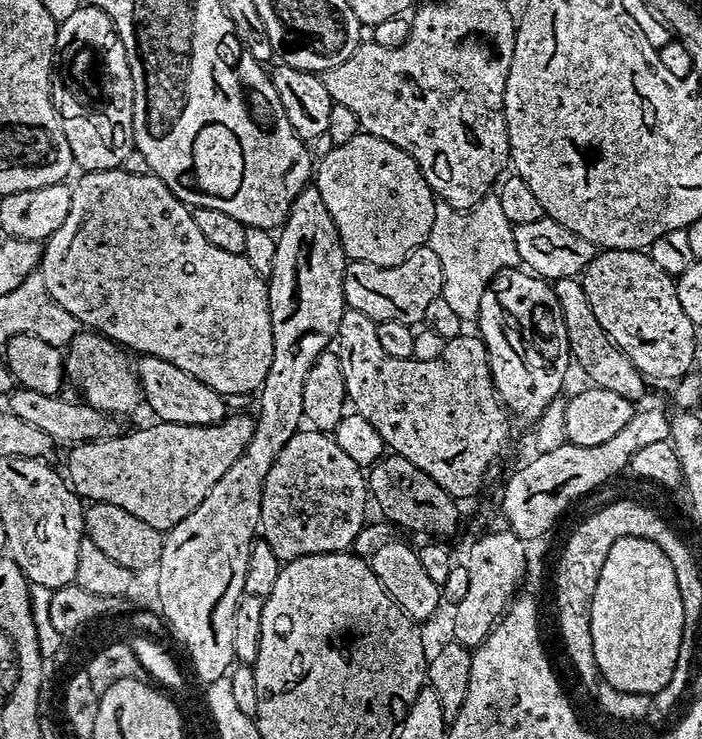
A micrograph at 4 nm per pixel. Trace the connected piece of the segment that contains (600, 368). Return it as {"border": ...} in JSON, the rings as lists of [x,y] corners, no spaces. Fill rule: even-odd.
{"border":[[[567,276],[555,281],[556,297],[562,306],[562,318],[566,322],[566,338],[571,359],[589,376],[591,383],[602,390],[614,390],[622,398],[633,402],[644,392],[646,377],[639,372],[626,358],[626,354],[615,342],[608,337],[606,330],[594,318],[594,310],[590,310],[590,298],[586,298],[583,283],[577,277]]]}

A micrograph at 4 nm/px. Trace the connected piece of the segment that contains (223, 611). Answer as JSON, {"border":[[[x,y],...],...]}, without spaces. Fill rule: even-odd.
{"border":[[[314,186],[303,188],[298,194],[298,198],[294,198],[294,202],[288,211],[288,217],[284,220],[276,236],[274,270],[266,278],[268,301],[270,302],[270,326],[274,334],[274,354],[270,358],[270,370],[266,370],[264,385],[258,390],[258,397],[260,396],[260,416],[257,415],[255,417],[254,434],[250,438],[246,450],[238,458],[238,462],[234,462],[234,466],[230,466],[230,470],[226,470],[226,474],[222,474],[222,478],[218,478],[218,482],[214,482],[210,494],[206,494],[206,498],[202,498],[202,502],[198,502],[198,506],[194,511],[186,514],[186,518],[182,518],[182,522],[178,522],[173,528],[169,528],[163,533],[164,545],[160,555],[160,563],[154,572],[154,575],[156,575],[156,600],[160,603],[160,608],[158,608],[159,615],[162,617],[167,631],[170,634],[172,631],[173,638],[184,647],[184,652],[188,655],[189,662],[192,663],[192,672],[201,680],[201,685],[207,686],[225,679],[236,660],[236,655],[234,654],[234,610],[238,608],[238,598],[242,594],[242,582],[246,580],[246,566],[250,560],[250,550],[258,536],[262,486],[264,485],[266,474],[270,472],[270,466],[274,464],[274,458],[278,458],[278,454],[282,454],[282,446],[286,446],[286,442],[290,442],[290,438],[294,438],[294,434],[301,431],[302,425],[305,423],[304,411],[302,410],[302,386],[306,382],[306,374],[310,374],[310,366],[314,366],[314,362],[319,358],[320,354],[329,351],[330,345],[336,339],[338,322],[342,322],[342,314],[346,310],[344,291],[342,290],[345,263],[344,247],[340,241],[338,230],[334,226],[334,218],[330,218],[330,210],[326,210],[326,202],[322,202],[322,194]]]}

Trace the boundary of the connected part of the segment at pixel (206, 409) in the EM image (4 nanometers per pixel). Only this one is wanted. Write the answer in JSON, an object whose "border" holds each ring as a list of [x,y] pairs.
{"border":[[[141,355],[135,361],[136,379],[140,381],[142,400],[145,405],[152,407],[152,412],[157,421],[165,424],[193,424],[206,426],[216,424],[226,415],[225,397],[221,396],[206,382],[198,382],[186,370],[178,370],[173,364],[167,364],[157,356]]]}

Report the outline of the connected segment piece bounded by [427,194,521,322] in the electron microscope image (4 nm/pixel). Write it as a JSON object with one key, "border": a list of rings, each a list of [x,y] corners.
{"border":[[[495,194],[484,196],[473,208],[467,210],[452,208],[443,202],[437,203],[427,243],[434,250],[434,254],[438,254],[438,262],[442,262],[444,275],[442,294],[446,298],[446,303],[453,308],[454,314],[458,314],[462,322],[475,321],[482,302],[482,294],[488,289],[490,281],[503,268],[521,267],[518,246],[514,246],[514,225],[506,218],[506,213],[502,210],[502,202],[498,202]]]}

